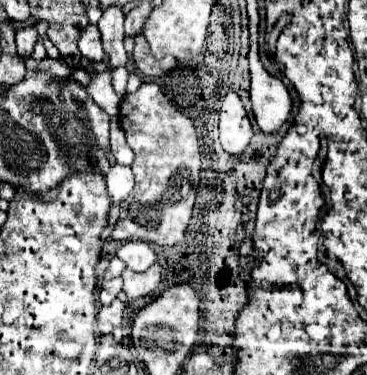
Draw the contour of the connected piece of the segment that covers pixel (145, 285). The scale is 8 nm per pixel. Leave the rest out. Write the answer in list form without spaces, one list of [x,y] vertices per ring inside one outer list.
[[[153,263],[147,271],[137,273],[131,269],[123,271],[123,291],[129,299],[139,299],[139,297],[147,297],[149,293],[153,293],[159,283],[161,283],[161,267],[159,263]]]

